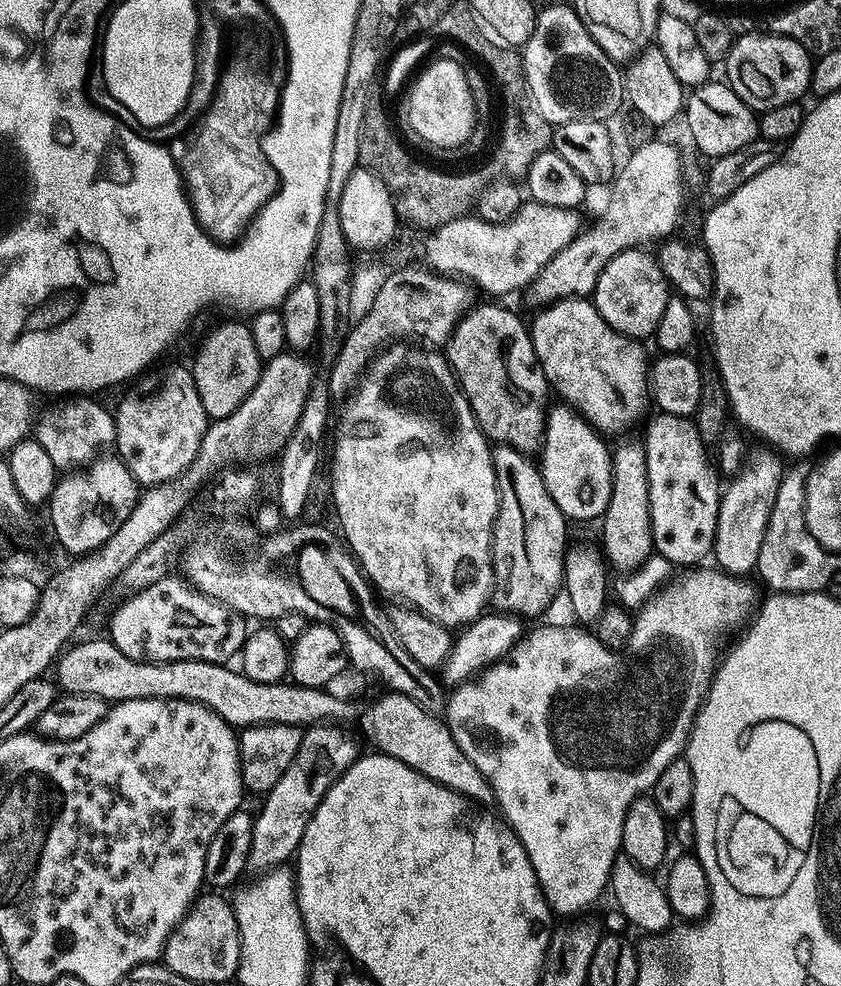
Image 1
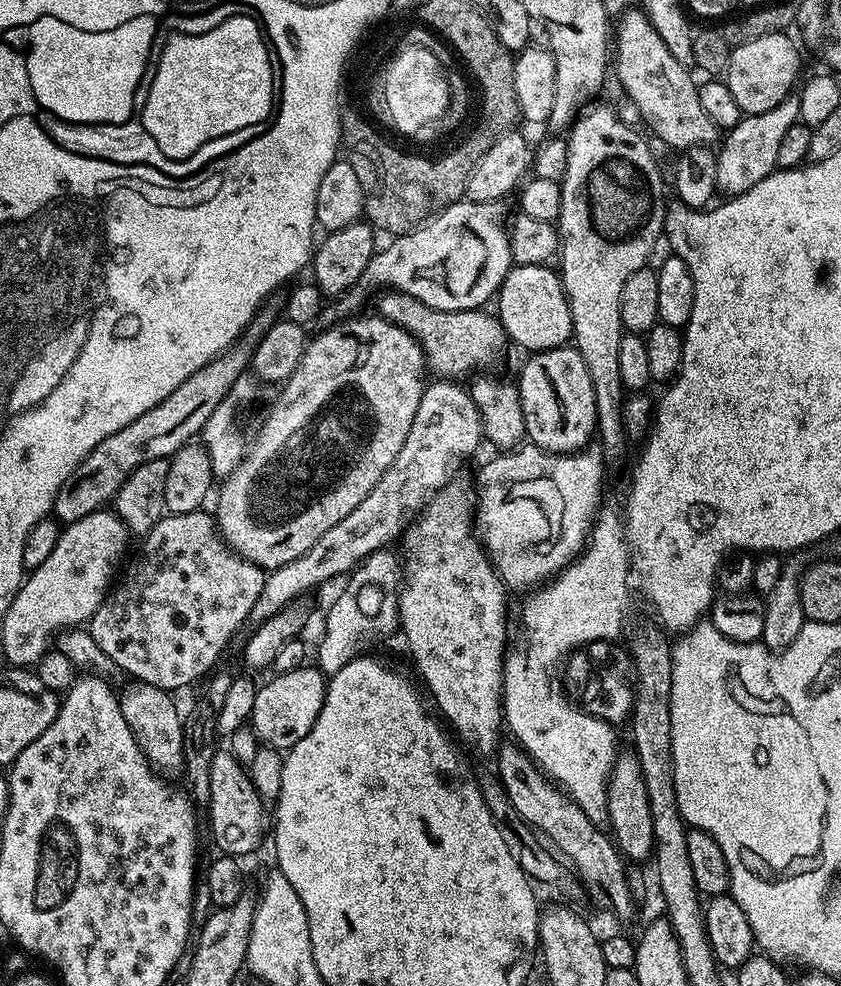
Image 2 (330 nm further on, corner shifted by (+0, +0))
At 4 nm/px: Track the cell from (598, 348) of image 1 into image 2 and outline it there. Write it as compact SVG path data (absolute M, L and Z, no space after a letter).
M516 264L502 282L494 304L500 307L498 319L509 341L529 353L565 347L572 340L572 315L559 275L551 267Z

